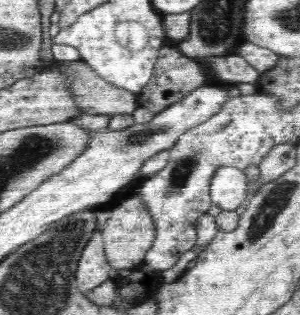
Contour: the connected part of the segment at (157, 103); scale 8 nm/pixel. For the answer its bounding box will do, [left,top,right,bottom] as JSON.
[137,43,206,113]

